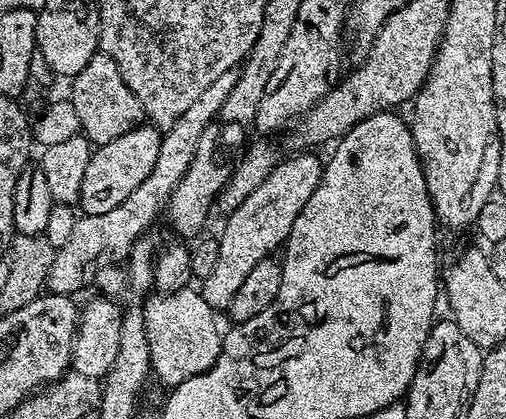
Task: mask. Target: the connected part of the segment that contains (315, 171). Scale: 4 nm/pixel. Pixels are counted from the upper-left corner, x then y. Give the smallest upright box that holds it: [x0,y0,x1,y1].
[199,152,322,312]

